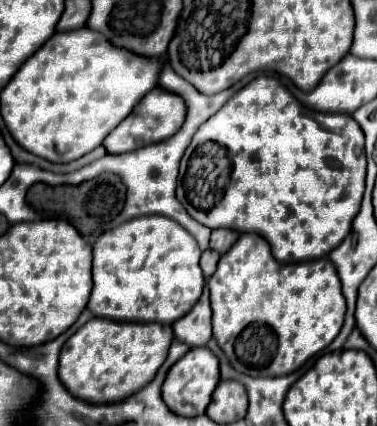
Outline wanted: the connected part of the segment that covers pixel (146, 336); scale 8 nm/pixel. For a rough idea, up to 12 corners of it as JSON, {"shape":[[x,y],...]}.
{"shape":[[87,321],[59,355],[65,389],[125,401],[167,359],[171,325]]}

